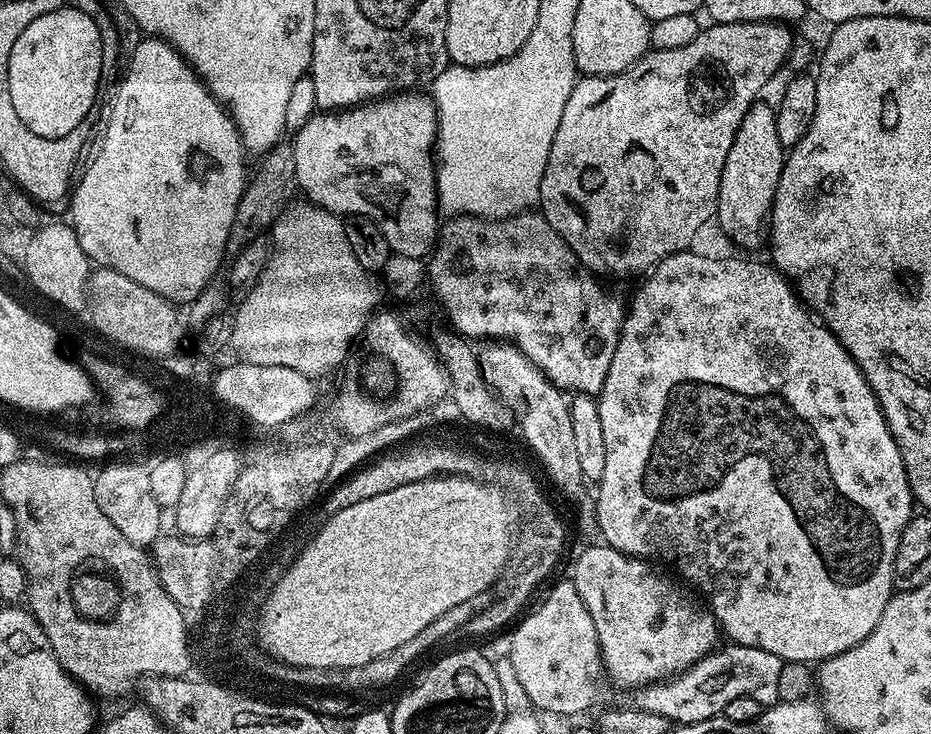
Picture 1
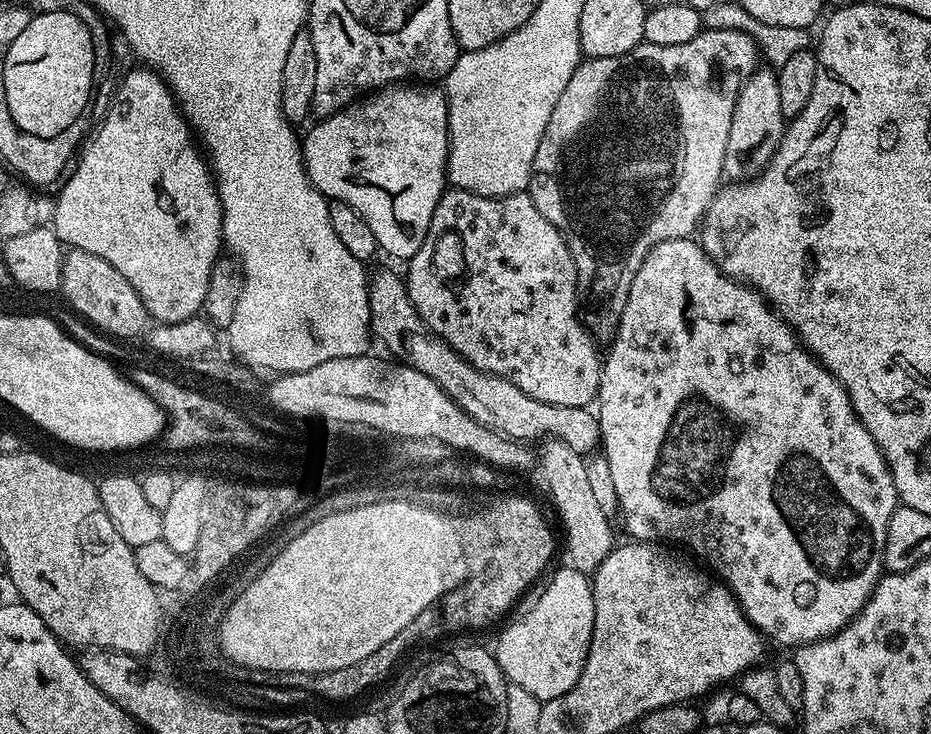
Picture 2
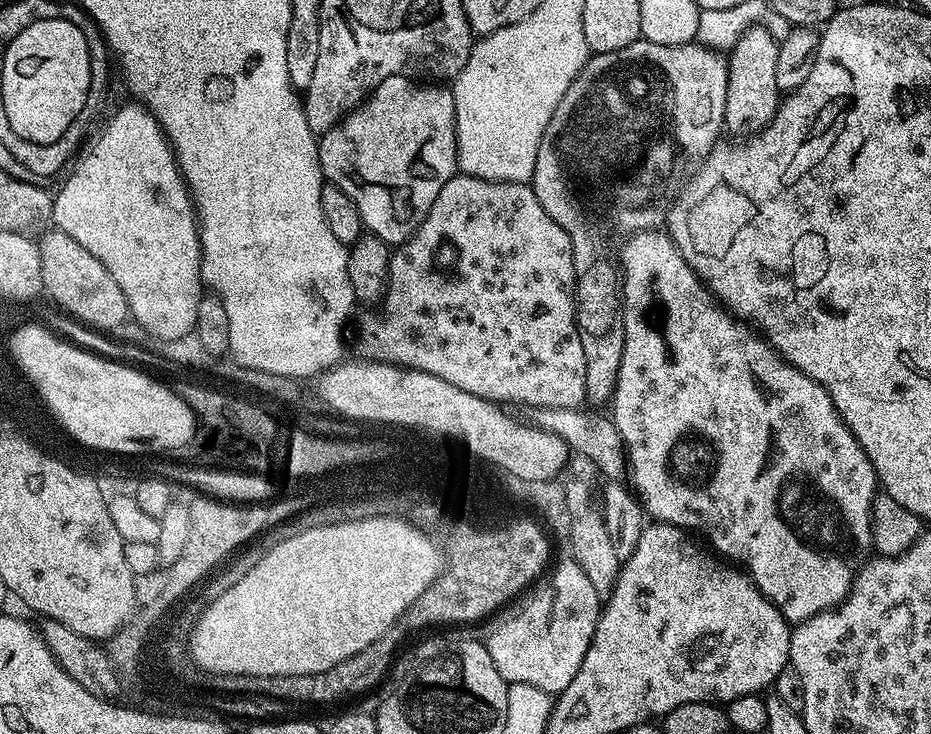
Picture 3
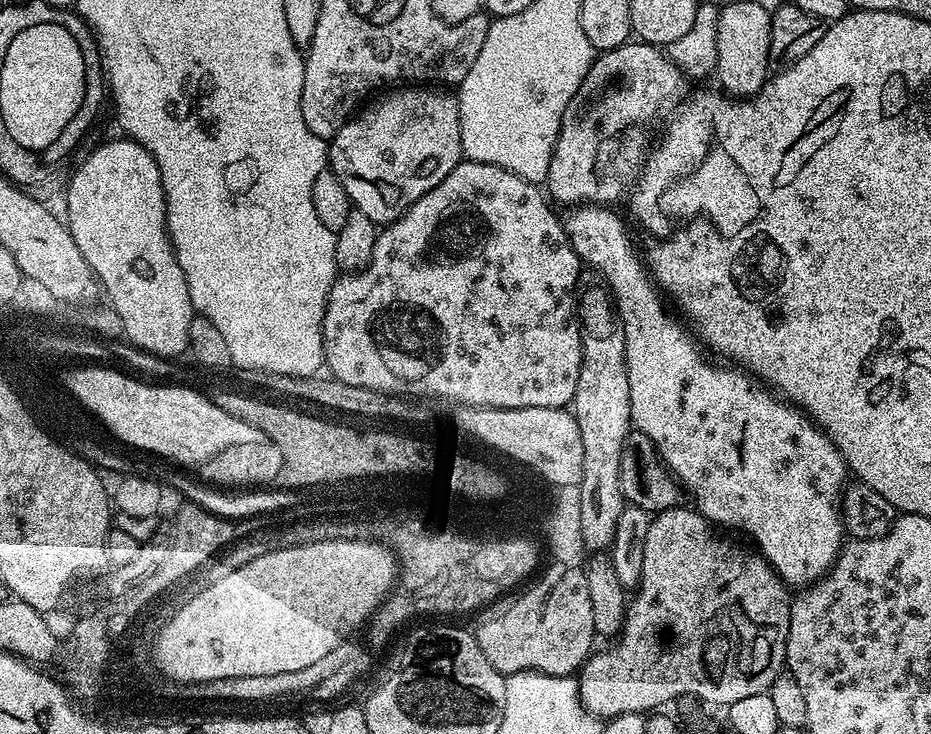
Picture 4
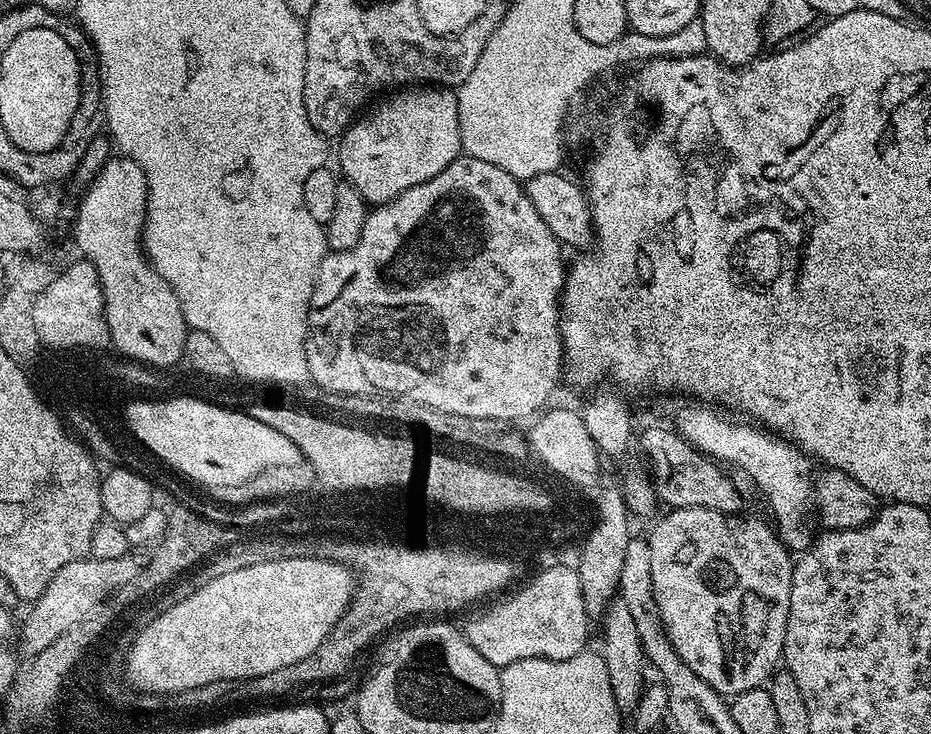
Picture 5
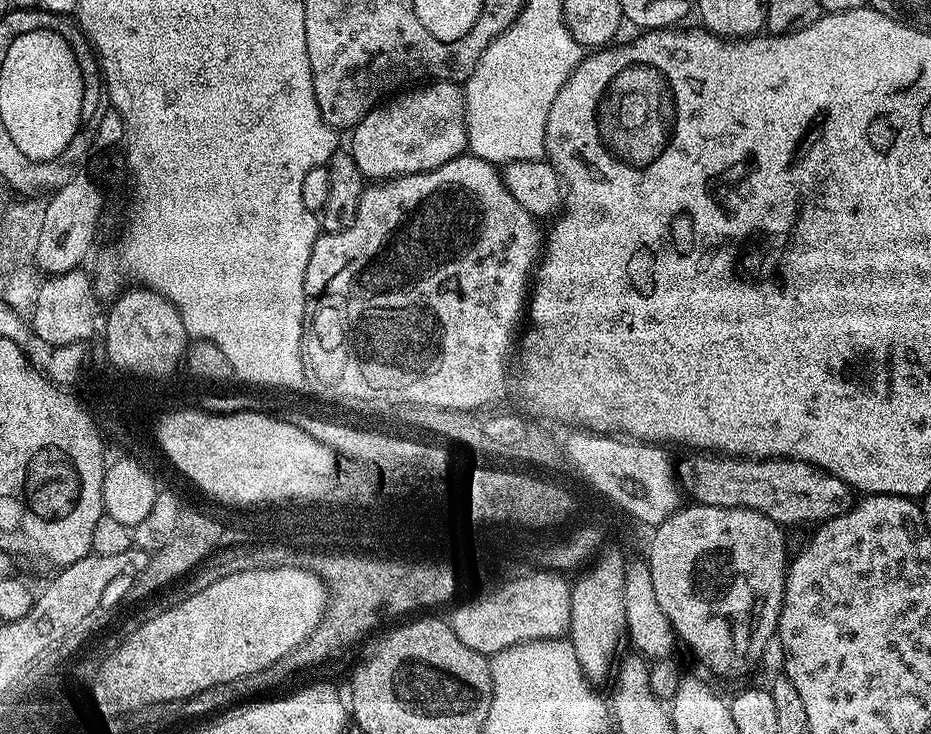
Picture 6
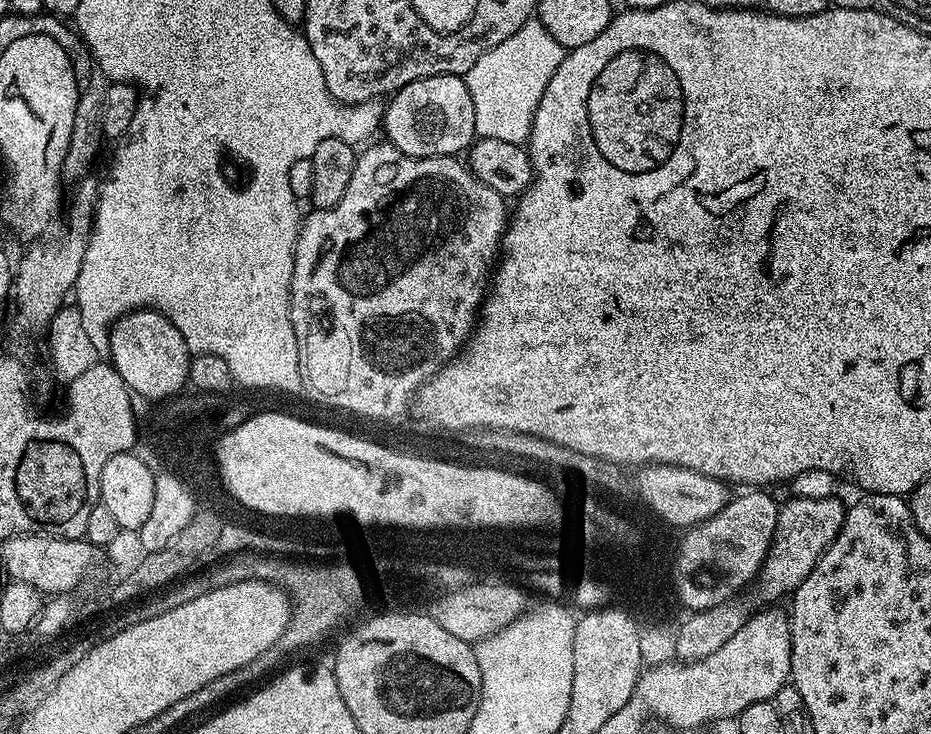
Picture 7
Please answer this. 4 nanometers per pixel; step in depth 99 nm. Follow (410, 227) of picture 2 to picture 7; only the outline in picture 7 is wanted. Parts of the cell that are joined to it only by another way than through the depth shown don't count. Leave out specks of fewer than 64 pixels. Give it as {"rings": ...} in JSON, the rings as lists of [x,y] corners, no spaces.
{"rings":[[[442,74],[418,78],[399,88],[382,112],[387,139],[407,156],[459,157],[478,136],[478,100],[472,97],[468,82],[462,76]]]}

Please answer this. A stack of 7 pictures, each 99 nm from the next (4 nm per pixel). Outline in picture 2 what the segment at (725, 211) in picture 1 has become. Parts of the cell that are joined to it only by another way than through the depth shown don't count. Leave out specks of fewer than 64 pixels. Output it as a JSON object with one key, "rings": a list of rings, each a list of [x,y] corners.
{"rings":[[[757,67],[740,88],[734,106],[734,118],[730,118],[730,138],[726,138],[724,176],[732,182],[744,182],[758,175],[776,153],[784,137],[786,118],[778,95],[776,72],[771,67]]]}

